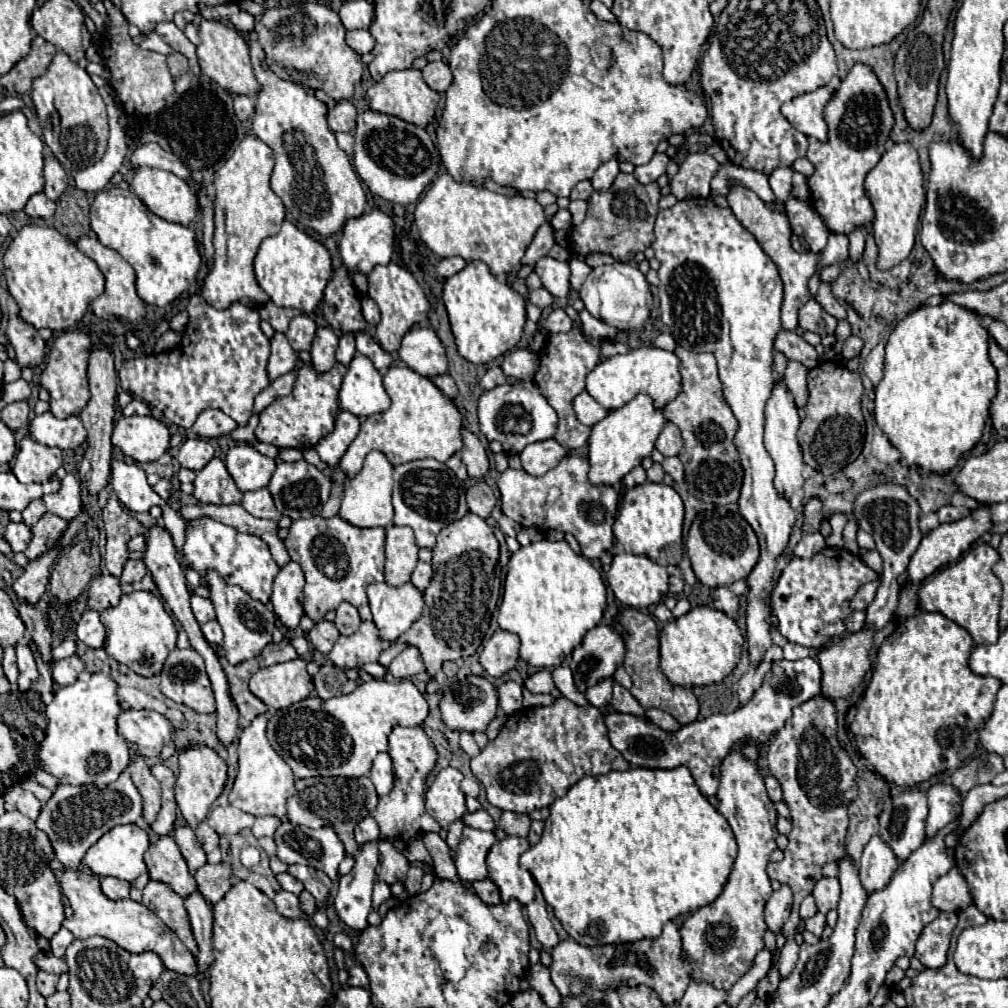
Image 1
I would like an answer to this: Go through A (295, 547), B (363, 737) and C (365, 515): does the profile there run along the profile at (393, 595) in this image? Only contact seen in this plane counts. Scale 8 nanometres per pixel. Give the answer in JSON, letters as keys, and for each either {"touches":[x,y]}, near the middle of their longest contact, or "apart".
{"A":{"touches":[366,589]},"B":"apart","C":"apart"}

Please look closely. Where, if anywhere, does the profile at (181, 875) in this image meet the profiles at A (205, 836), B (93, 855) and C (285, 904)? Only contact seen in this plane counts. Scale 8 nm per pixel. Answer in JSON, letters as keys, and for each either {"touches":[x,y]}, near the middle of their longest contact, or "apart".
{"A":"apart","B":{"touches":[143,858]},"C":"apart"}

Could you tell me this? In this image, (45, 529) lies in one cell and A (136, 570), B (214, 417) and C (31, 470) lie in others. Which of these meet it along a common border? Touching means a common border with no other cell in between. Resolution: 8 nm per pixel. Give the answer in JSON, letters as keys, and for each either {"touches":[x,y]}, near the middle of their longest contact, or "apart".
{"A":"apart","B":"apart","C":"apart"}

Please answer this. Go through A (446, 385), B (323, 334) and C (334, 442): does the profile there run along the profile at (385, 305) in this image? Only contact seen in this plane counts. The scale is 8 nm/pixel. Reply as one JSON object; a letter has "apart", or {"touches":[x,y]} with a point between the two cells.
{"A":"apart","B":"apart","C":"apart"}

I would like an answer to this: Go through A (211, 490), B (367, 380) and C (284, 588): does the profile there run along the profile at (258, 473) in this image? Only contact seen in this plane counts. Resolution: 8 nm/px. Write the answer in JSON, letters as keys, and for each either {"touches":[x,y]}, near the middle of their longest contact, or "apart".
{"A":{"touches":[231,477]},"B":"apart","C":"apart"}

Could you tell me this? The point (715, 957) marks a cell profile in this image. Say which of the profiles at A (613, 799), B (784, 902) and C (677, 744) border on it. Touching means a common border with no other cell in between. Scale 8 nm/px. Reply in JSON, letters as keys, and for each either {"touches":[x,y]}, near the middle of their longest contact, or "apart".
{"A":{"touches":[730,868]},"B":{"touches":[763,911]},"C":{"touches":[725,757]}}

